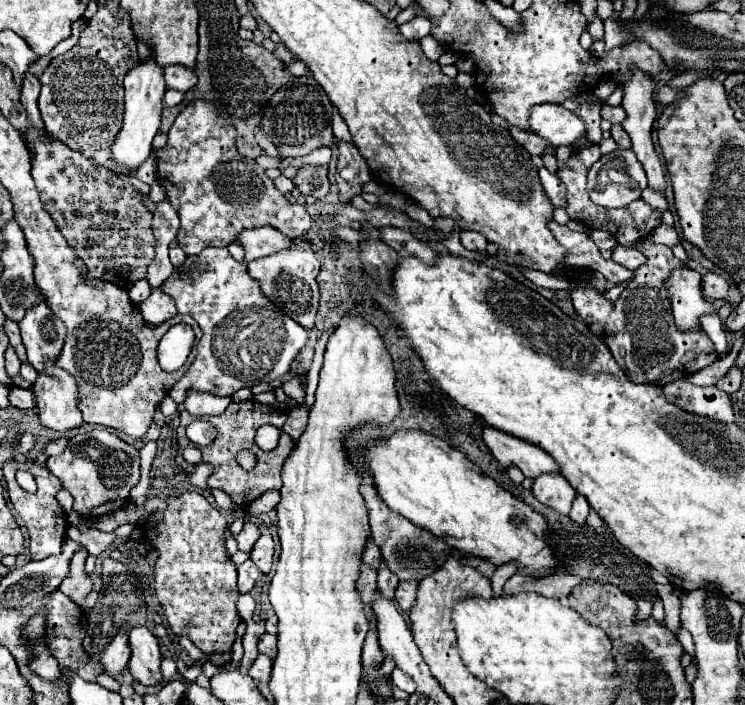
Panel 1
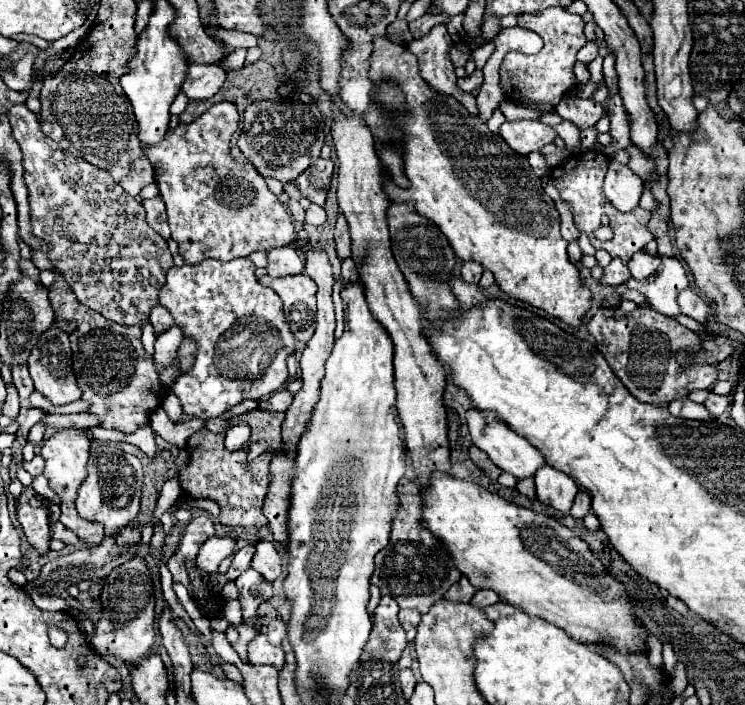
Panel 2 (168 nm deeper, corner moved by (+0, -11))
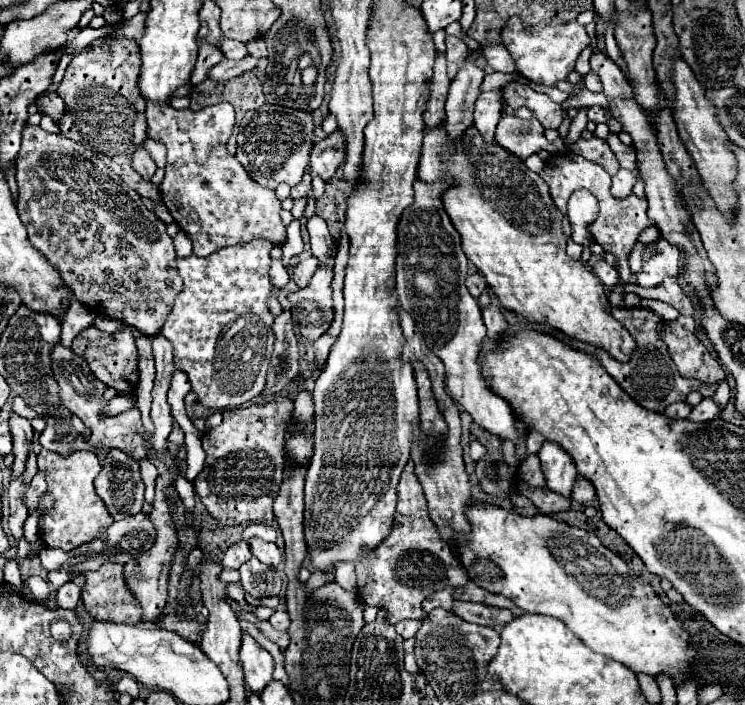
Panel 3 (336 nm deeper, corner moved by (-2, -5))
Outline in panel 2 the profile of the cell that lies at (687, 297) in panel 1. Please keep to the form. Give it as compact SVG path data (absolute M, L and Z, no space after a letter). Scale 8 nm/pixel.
M662 256L662 264L654 276L646 280L646 284L624 284L624 288L634 288L648 296L650 306L666 316L680 314L676 304L676 296L680 290L688 288L688 276L674 256Z

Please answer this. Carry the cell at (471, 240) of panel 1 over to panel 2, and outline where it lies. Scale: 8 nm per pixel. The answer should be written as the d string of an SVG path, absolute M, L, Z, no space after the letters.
M464 262L462 266L462 280L468 284L478 284L482 278L484 268L478 262Z

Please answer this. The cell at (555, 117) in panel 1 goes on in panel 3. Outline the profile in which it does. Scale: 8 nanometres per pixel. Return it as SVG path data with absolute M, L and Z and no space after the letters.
M502 116L496 128L496 142L522 160L526 160L540 148L548 150L551 156L566 152L566 146L561 138L553 142L544 138L544 128L536 118L522 120L516 116Z

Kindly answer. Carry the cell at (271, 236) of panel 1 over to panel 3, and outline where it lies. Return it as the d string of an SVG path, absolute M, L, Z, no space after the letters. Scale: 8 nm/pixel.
M314 256L304 258L304 260L300 260L300 262L292 268L292 280L294 280L298 286L306 286L308 280L312 278L312 274L316 272L316 268L318 268L318 260L316 260Z

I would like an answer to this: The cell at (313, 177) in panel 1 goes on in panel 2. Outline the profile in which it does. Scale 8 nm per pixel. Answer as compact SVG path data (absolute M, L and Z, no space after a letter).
M318 158L306 172L302 172L298 176L298 180L294 184L300 188L300 192L310 202L324 206L326 194L330 188L330 180L332 180L332 160Z

